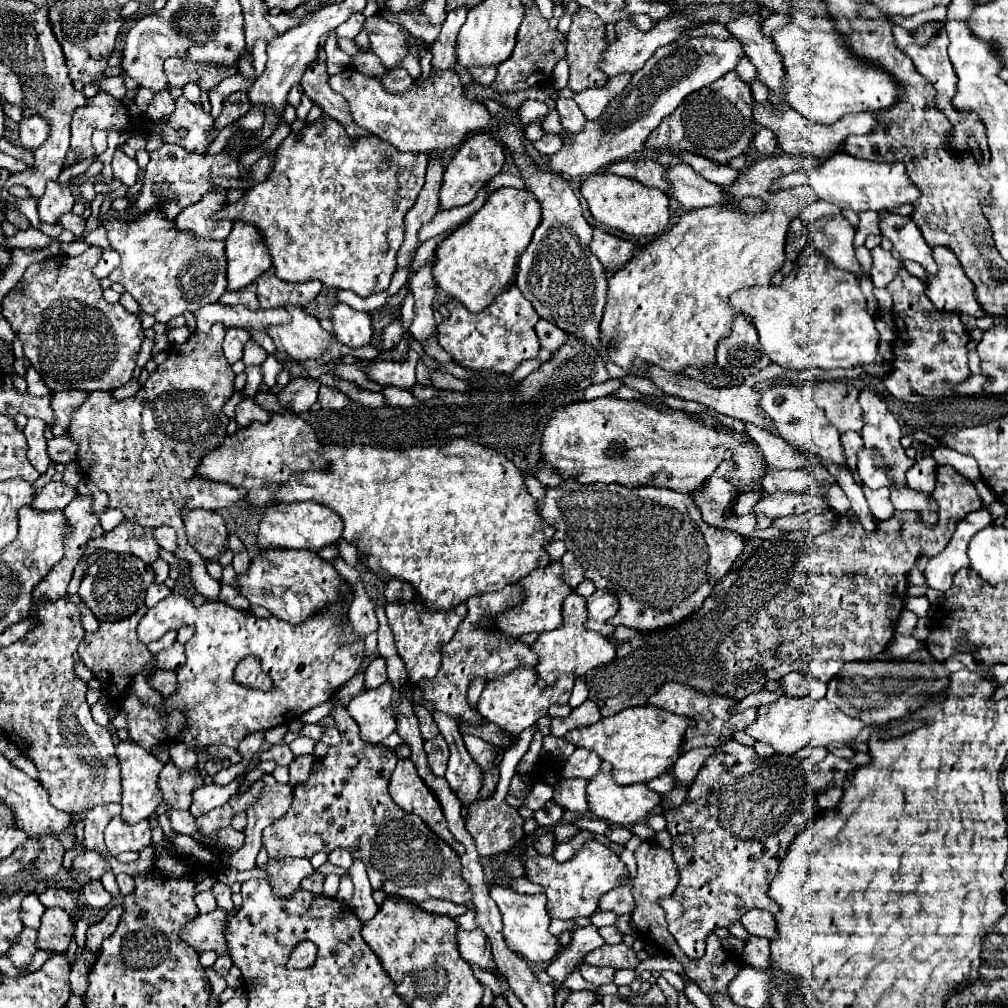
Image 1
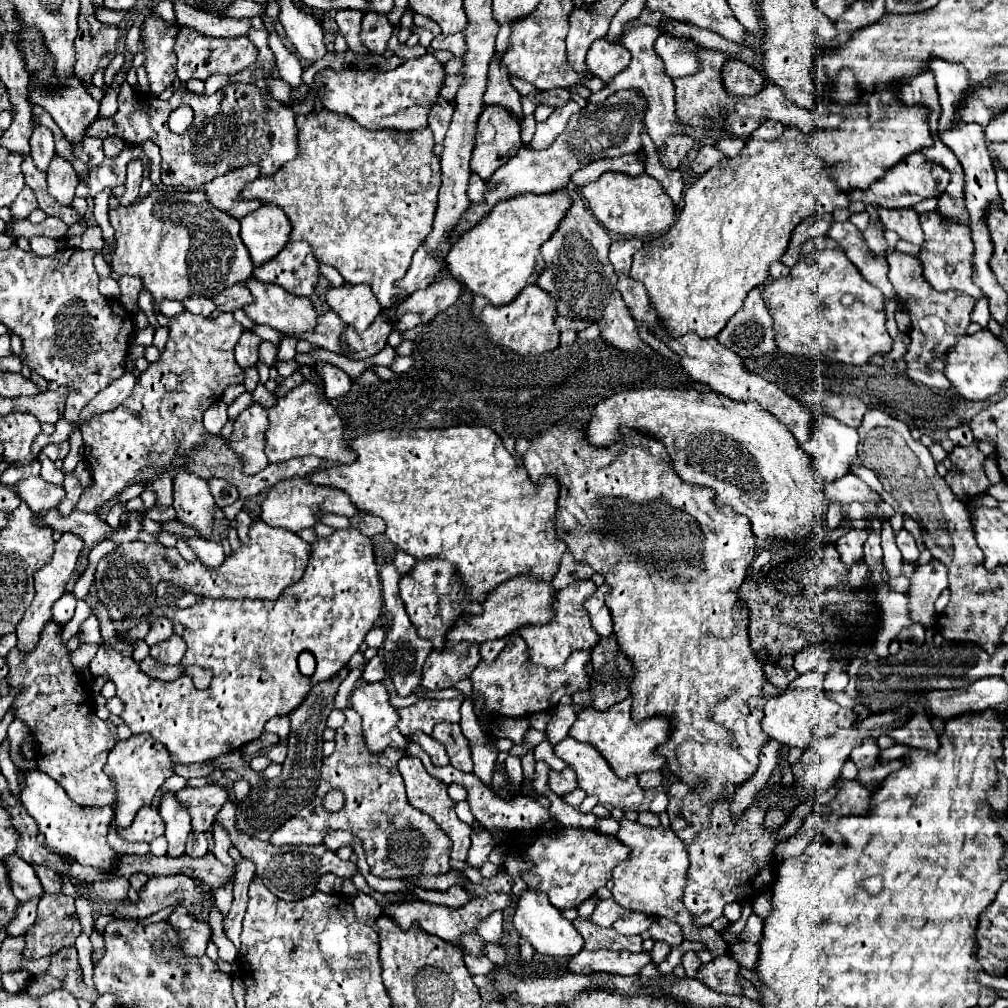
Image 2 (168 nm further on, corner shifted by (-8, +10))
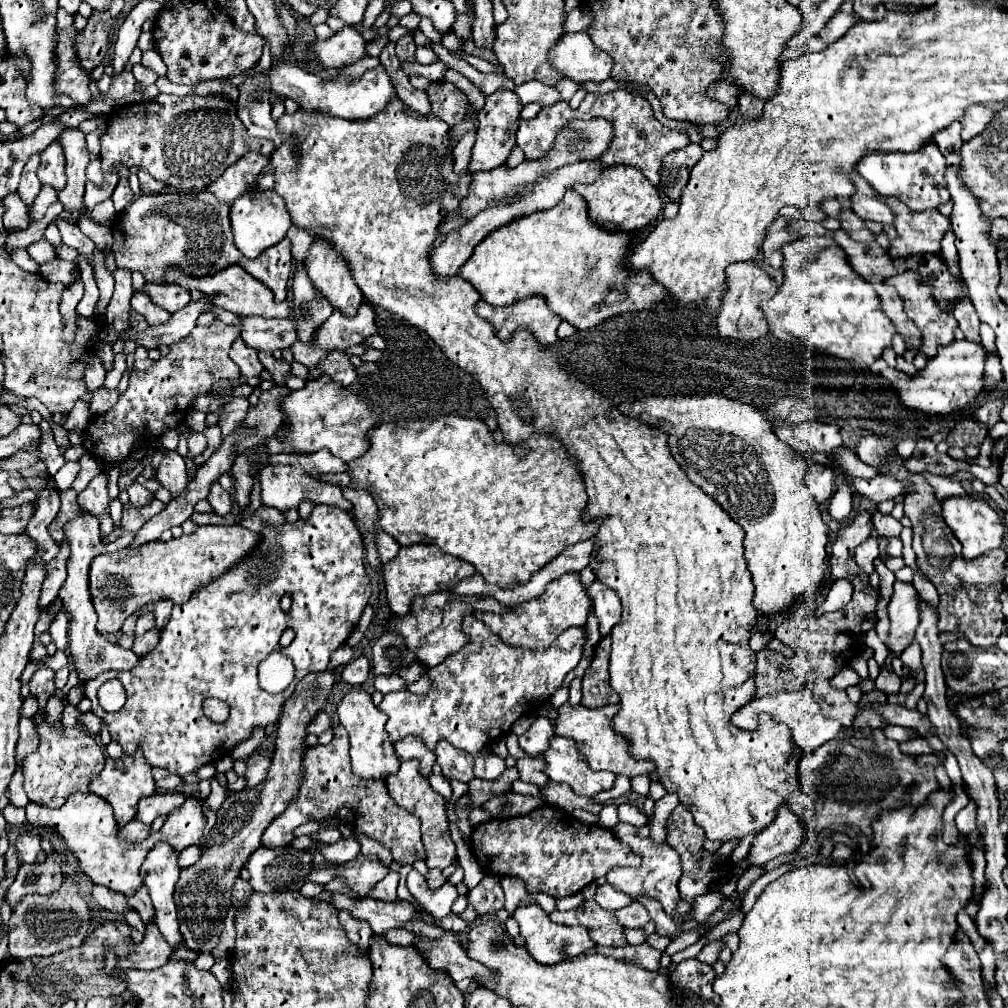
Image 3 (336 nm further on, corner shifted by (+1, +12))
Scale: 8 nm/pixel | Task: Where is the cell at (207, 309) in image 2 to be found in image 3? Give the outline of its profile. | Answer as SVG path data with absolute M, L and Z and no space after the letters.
M146 284L144 292L150 296L150 300L158 306L162 306L168 312L176 312L182 310L190 304L190 292L178 284L164 284L164 286L156 286L156 284Z

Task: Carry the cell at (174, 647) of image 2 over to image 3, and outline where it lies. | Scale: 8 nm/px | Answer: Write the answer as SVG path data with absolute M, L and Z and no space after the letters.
M150 630L150 632L146 632L144 636L136 636L132 650L134 650L138 656L148 656L150 652L156 650L158 640L160 640L160 630Z

